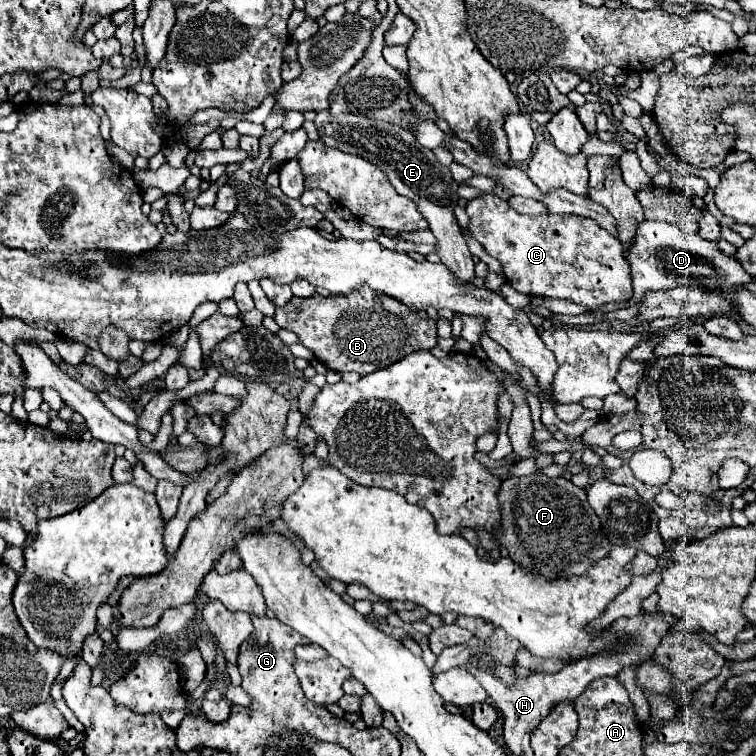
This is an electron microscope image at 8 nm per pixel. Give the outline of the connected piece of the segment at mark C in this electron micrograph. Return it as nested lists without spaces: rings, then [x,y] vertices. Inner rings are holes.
[[[485,193],[467,201],[467,215],[471,219],[469,231],[473,239],[477,239],[485,251],[495,257],[503,265],[503,273],[507,283],[525,295],[539,295],[539,297],[553,297],[553,299],[567,299],[577,305],[595,309],[611,301],[629,301],[633,297],[631,287],[631,271],[623,257],[623,247],[619,241],[605,231],[597,221],[579,215],[521,215],[509,207],[509,203],[493,193]]]

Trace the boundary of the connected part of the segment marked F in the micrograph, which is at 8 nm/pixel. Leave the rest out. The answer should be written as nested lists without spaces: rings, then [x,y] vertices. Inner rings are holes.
[[[533,473],[527,477],[509,477],[503,481],[499,491],[501,503],[501,529],[495,533],[499,543],[509,551],[509,557],[521,565],[523,569],[531,571],[533,575],[541,575],[545,579],[569,579],[587,575],[587,571],[609,555],[611,543],[603,535],[599,527],[599,517],[587,503],[585,489],[577,487],[564,477],[547,477],[543,473]]]

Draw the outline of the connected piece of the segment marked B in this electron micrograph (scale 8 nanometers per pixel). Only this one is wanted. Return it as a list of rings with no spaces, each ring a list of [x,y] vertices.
[[[367,285],[345,295],[293,297],[289,305],[275,309],[275,321],[281,329],[293,331],[299,343],[309,347],[329,369],[337,373],[355,371],[361,377],[385,369],[407,353],[431,349],[437,343],[435,321],[429,321],[425,311],[413,311],[393,297],[371,293]]]

